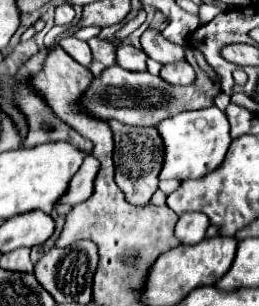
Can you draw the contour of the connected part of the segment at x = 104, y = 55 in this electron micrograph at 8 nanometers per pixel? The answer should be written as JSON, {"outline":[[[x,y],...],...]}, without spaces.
{"outline":[[[90,39],[88,41],[94,53],[94,59],[90,63],[90,73],[94,77],[98,77],[98,73],[102,73],[102,69],[116,65],[116,45],[112,41],[102,41],[102,39]]]}

